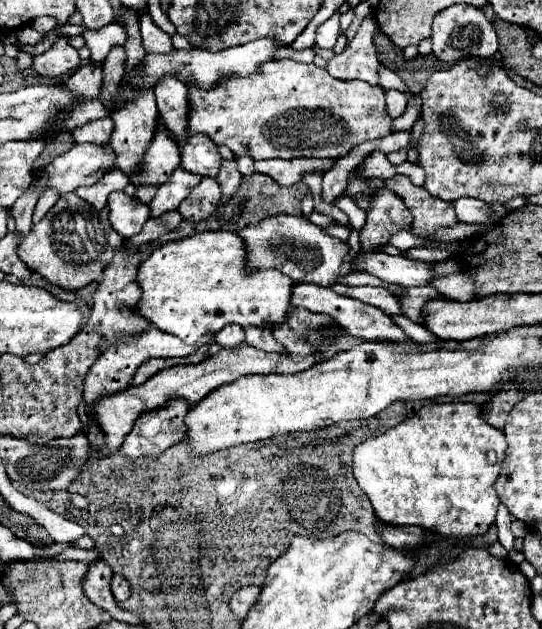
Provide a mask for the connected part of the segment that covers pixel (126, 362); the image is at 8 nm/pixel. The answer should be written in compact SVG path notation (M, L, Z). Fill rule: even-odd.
M149 327L133 337L123 337L119 339L115 345L107 347L105 351L101 351L99 359L93 363L93 367L89 369L87 377L85 377L85 391L83 391L83 397L87 401L87 409L101 397L105 395L115 395L117 391L121 389L127 389L129 387L129 381L131 381L131 375L135 375L137 367L143 365L147 359L153 359L153 357L187 357L191 353L195 353L201 345L207 345L215 339L215 335L205 335L203 339L199 339L199 343L195 345L185 345L179 337L175 335L167 335L163 331L159 331L157 327Z

